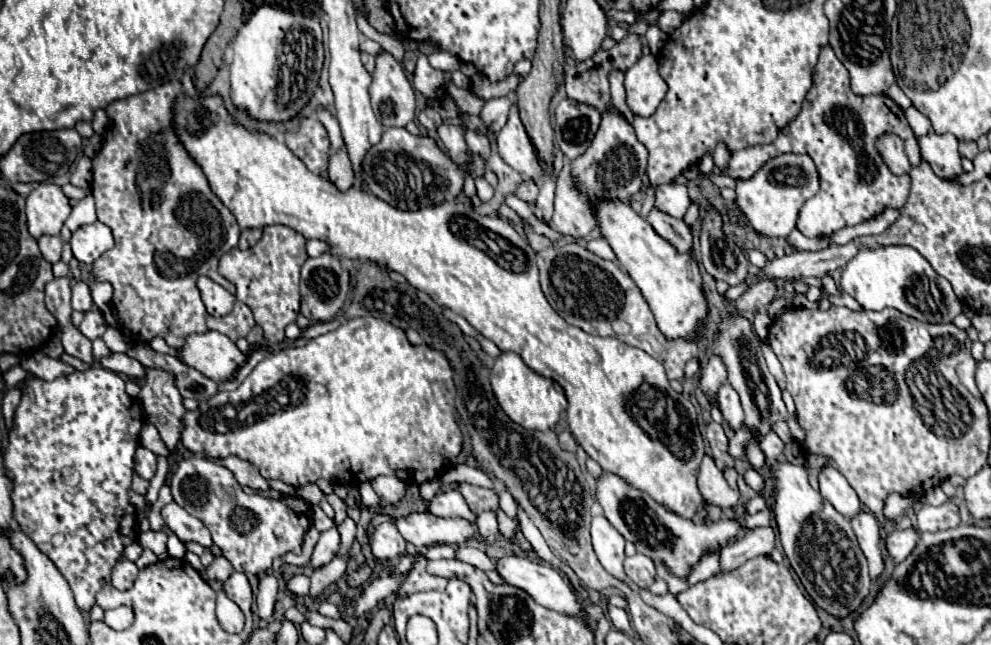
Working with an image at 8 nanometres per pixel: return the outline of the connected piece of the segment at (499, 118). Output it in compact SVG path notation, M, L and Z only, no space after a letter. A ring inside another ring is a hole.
M503 96L503 98L493 98L483 106L481 120L493 134L497 134L503 128L503 124L507 124L507 112L511 110L511 104L513 100L509 96Z

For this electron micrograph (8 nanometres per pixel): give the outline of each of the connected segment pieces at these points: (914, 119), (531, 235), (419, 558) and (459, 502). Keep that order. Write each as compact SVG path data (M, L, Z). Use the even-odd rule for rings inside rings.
M911 106L909 110L905 110L905 116L907 116L907 122L913 128L913 132L915 132L917 138L923 136L923 134L927 134L931 130L931 120L927 120L927 116L923 116L917 108Z
M525 220L521 222L521 226L523 226L523 234L525 234L525 238L527 238L527 242L531 244L531 248L535 250L535 252L539 252L539 250L543 250L543 248L551 248L553 246L553 242L547 238L547 236L541 236L541 234L537 234Z
M415 554L413 566L407 570L407 574L405 574L405 578L397 590L397 598L405 598L405 596L411 596L415 592L443 591L445 589L448 580L429 574L425 570L425 564L427 564L427 558L423 554Z
M449 490L449 492L439 492L435 494L435 498L431 500L429 512L441 518L467 518L469 522L475 522L475 514L469 510L465 498L457 492L457 490Z

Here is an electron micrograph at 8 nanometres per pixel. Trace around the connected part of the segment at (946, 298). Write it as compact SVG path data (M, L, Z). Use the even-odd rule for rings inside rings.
M879 246L875 250L861 250L843 268L839 286L865 310L895 308L921 322L953 322L963 308L961 300L953 294L951 284L941 278L917 250L909 246Z

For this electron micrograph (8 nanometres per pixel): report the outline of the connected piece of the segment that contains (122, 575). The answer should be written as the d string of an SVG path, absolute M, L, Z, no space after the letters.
M119 560L111 572L111 584L117 588L117 590L127 590L133 586L133 580L137 576L137 566L129 560Z

